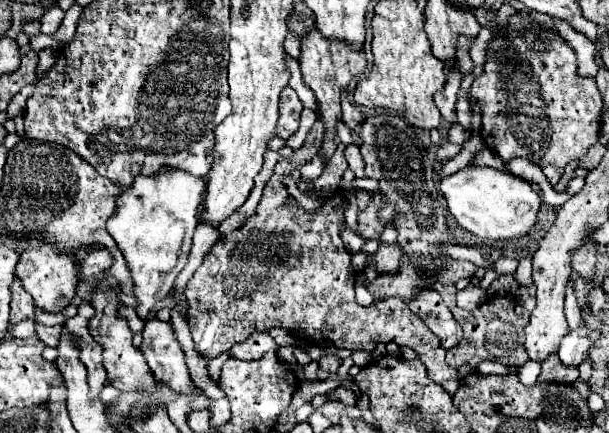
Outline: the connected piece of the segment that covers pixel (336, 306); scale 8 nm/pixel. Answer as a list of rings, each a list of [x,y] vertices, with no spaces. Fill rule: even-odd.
[[[317,120],[305,140],[305,144],[293,152],[291,158],[281,158],[269,178],[263,198],[257,204],[253,216],[249,216],[243,226],[239,226],[233,234],[219,240],[203,264],[197,268],[193,278],[185,286],[185,296],[189,302],[189,328],[195,342],[195,350],[205,354],[207,358],[219,356],[227,352],[233,344],[245,342],[253,332],[269,332],[273,326],[279,326],[287,332],[295,332],[297,338],[307,340],[311,344],[333,344],[337,348],[347,350],[375,350],[379,342],[397,342],[399,346],[409,346],[417,352],[421,362],[427,366],[429,378],[435,382],[443,382],[449,378],[457,378],[457,368],[451,368],[445,362],[445,348],[439,338],[423,324],[423,320],[405,306],[401,298],[389,298],[385,302],[373,302],[369,308],[363,308],[355,302],[355,270],[351,264],[351,254],[343,246],[339,236],[341,226],[345,222],[343,196],[337,192],[329,198],[321,208],[313,212],[305,212],[297,202],[287,204],[291,198],[287,186],[281,182],[283,176],[291,176],[293,170],[301,170],[315,154],[321,152],[325,136],[325,124]],[[253,234],[257,234],[257,242],[253,242]]]

